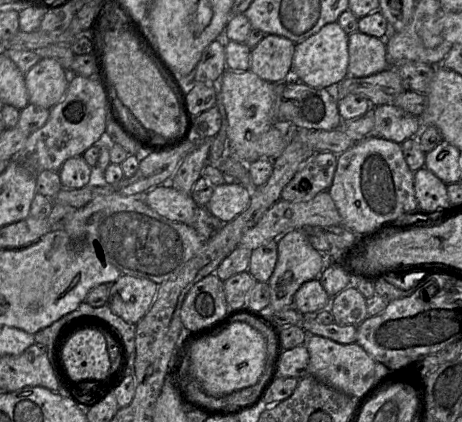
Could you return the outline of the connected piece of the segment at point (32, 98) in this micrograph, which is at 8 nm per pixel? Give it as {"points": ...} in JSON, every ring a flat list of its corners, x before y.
{"points":[[41,58,24,75,29,103,51,109,63,99,71,75,77,74,73,74,71,70,66,71,55,59]]}

